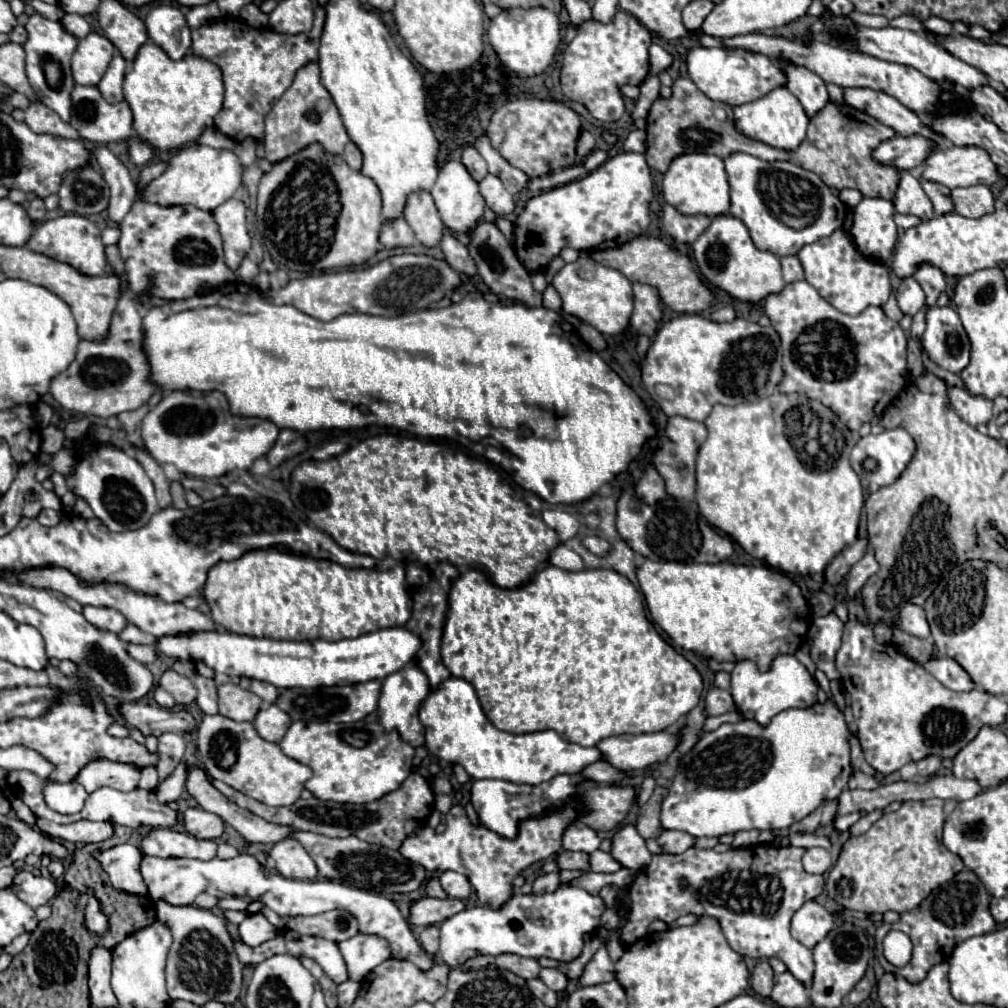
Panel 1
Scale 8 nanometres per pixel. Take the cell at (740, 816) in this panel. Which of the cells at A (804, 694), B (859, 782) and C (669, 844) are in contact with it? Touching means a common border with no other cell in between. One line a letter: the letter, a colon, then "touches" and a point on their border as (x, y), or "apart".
A: touches (777, 714)
B: touches (848, 778)
C: touches (682, 830)

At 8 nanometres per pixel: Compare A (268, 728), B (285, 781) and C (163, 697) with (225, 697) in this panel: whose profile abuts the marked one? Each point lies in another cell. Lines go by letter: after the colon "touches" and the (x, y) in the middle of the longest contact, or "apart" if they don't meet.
A: touches (257, 713)
B: touches (233, 719)
C: apart

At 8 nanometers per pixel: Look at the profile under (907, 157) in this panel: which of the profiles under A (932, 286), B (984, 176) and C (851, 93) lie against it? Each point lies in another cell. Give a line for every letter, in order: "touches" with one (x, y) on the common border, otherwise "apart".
A: apart
B: touches (927, 157)
C: touches (919, 134)

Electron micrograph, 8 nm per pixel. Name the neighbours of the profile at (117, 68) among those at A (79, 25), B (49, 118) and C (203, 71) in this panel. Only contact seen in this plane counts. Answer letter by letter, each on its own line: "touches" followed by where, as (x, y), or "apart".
A: apart
B: apart
C: touches (122, 82)

